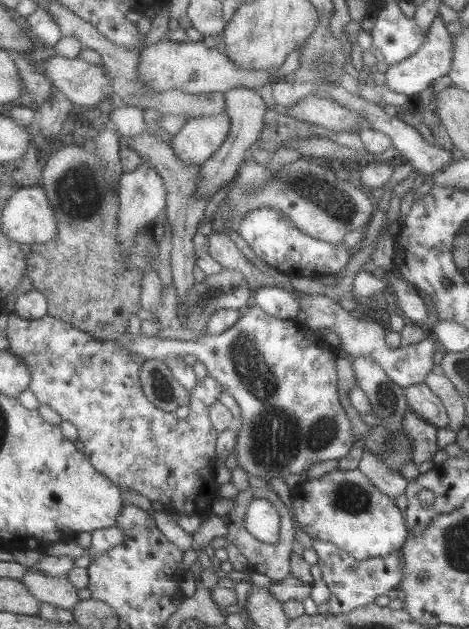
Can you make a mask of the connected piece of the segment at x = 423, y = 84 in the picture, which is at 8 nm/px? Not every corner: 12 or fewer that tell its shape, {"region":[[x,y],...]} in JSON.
{"region":[[435,16],[427,42],[390,65],[386,86],[412,96],[447,76],[453,38]]}

